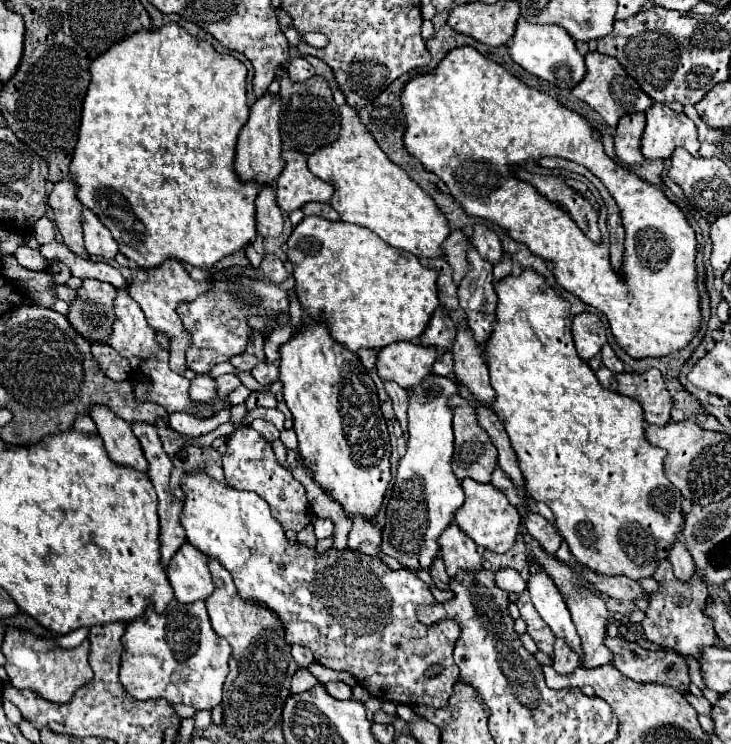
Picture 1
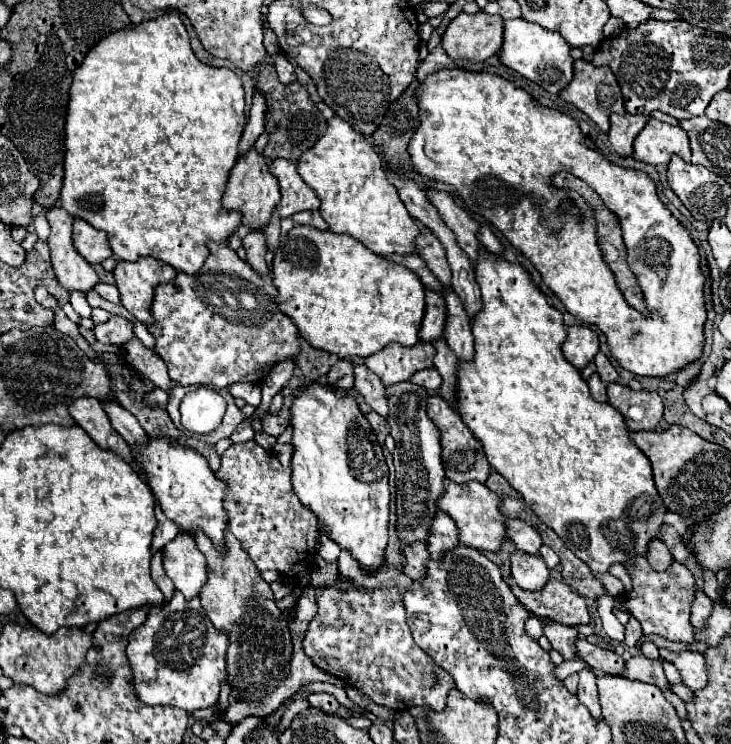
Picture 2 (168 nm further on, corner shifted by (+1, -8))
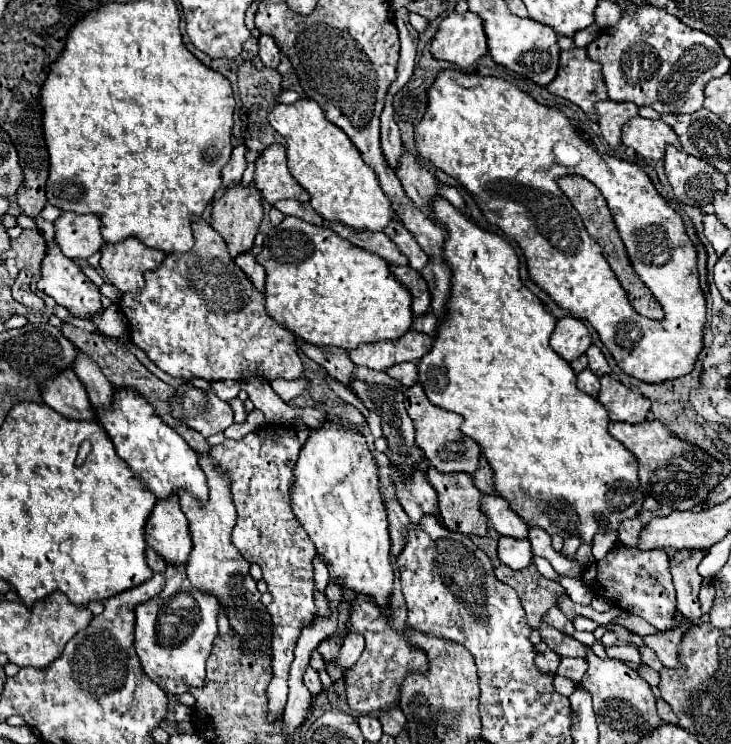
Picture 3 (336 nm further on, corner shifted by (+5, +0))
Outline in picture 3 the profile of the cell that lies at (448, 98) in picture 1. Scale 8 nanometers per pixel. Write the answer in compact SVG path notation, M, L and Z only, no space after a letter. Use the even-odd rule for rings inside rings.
M447 69L437 75L427 93L427 113L415 129L415 145L419 155L429 159L437 169L457 179L463 187L481 199L481 211L485 219L519 243L527 259L531 281L539 285L561 309L567 309L573 315L589 321L599 333L601 343L611 351L613 359L627 375L645 383L663 383L691 373L703 349L703 329L707 321L705 295L699 287L697 251L685 233L681 215L673 211L657 193L649 175L639 165L623 159L615 159L613 173L595 147L577 135L569 119L559 109L539 105L527 93L503 79L481 77L475 73L467 75ZM569 173L587 177L603 193L635 273L649 287L665 311L663 321L651 321L637 315L631 303L627 303L627 295L605 261L601 247L595 245L583 223L565 223L565 193L557 187L555 179Z

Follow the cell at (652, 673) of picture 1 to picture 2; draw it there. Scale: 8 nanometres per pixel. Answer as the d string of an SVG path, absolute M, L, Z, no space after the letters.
M579 637L577 645L577 655L591 665L597 671L609 673L609 675L623 675L625 673L625 659L609 649L603 649L599 645L589 643L585 637Z

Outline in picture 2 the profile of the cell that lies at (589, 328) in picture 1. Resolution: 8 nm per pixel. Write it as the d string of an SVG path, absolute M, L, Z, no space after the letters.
M587 325L569 327L567 341L563 343L563 355L571 365L583 369L587 363L593 361L597 351L599 351L599 337L591 327Z

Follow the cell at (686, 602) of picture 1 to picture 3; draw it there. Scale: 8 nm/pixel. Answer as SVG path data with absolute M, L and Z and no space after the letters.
M615 549L601 561L585 567L583 577L585 585L595 593L609 599L615 607L621 607L633 615L643 617L649 625L659 631L667 631L673 627L673 615L677 611L675 605L675 587L669 573L669 557L663 549L639 551L639 549Z

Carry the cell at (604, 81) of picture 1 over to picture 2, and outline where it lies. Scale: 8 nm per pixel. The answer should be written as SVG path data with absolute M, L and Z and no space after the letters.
M585 59L575 61L575 77L559 95L567 103L575 105L585 115L589 115L599 125L599 129L605 133L609 131L609 115L611 113L625 113L623 95L621 95L619 83L615 81L615 75L611 73L611 69L609 67L595 67L593 63L585 61Z

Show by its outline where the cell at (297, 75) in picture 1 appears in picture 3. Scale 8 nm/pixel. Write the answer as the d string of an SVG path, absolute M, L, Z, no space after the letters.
M269 35L259 37L259 57L261 57L263 65L267 65L267 67L275 69L279 65L279 47L275 45L275 41Z

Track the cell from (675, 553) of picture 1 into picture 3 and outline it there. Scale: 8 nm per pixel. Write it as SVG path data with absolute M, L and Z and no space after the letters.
M637 517L623 521L623 525L619 525L619 529L617 529L619 541L623 541L623 545L633 547L637 543L637 539L639 539L641 529L643 529L643 525L641 525L641 521Z

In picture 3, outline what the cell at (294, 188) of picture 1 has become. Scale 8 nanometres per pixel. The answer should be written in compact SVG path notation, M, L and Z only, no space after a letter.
M271 145L259 155L255 161L253 185L271 205L279 199L309 201L309 193L293 181L285 163L285 149L281 145Z

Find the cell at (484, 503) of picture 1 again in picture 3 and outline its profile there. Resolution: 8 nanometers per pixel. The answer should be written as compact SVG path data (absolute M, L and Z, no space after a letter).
M429 467L427 481L437 491L439 513L441 513L447 529L459 531L463 535L479 535L479 537L483 537L487 533L487 517L479 511L481 491L473 485L471 475L467 475L467 473L439 473L435 467Z

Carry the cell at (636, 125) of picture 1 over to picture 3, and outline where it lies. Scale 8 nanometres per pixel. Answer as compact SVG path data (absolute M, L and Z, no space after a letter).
M599 101L595 103L595 111L599 115L601 135L609 145L621 143L621 127L639 115L639 107L635 103L615 103L615 101Z

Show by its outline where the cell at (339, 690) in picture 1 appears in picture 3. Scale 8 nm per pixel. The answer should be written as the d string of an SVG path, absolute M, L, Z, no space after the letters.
M307 667L307 669L305 669L305 673L303 673L303 683L305 683L305 687L307 687L313 695L319 695L321 689L323 689L323 685L321 685L321 681L319 681L319 675L317 675L317 671L315 671L313 667Z

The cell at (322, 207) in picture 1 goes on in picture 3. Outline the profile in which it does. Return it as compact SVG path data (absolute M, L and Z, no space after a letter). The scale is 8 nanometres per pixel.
M283 199L283 201L273 203L273 207L279 209L283 215L293 215L293 217L299 217L307 223L323 225L323 219L315 213L315 209L311 209L309 203L301 203L301 201L295 201L295 199Z

